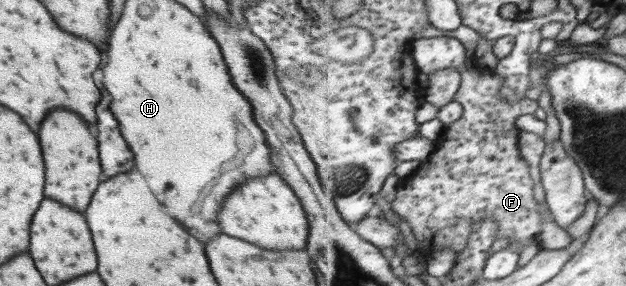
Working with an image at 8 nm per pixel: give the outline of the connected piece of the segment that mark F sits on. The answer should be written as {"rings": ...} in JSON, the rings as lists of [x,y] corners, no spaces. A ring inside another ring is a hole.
{"rings":[[[447,36],[419,38],[414,42],[414,58],[416,64],[418,65],[419,72],[425,73],[426,75],[429,72],[443,70],[447,67],[455,67],[461,71],[461,86],[457,91],[457,94],[455,94],[454,100],[463,104],[464,112],[463,116],[461,116],[455,124],[451,124],[446,127],[441,135],[441,138],[437,140],[437,149],[427,159],[422,161],[421,166],[415,170],[414,174],[409,178],[408,183],[405,183],[397,188],[395,199],[391,202],[391,208],[393,208],[401,219],[407,221],[407,224],[411,225],[411,231],[413,231],[413,235],[417,237],[417,241],[421,243],[421,247],[430,253],[435,251],[435,249],[439,246],[451,247],[455,249],[457,254],[461,253],[461,250],[465,249],[465,247],[467,247],[467,243],[470,242],[471,234],[474,234],[474,224],[483,219],[491,219],[491,217],[499,223],[497,238],[508,238],[510,246],[515,248],[515,251],[519,251],[520,253],[520,251],[525,248],[525,245],[529,243],[537,244],[539,245],[539,249],[543,250],[543,247],[540,246],[542,244],[540,241],[542,215],[540,213],[539,204],[537,204],[537,200],[535,200],[535,192],[533,192],[535,182],[533,182],[533,178],[529,176],[529,164],[521,158],[521,152],[519,152],[519,146],[517,146],[517,136],[519,136],[519,130],[517,130],[517,126],[515,126],[515,120],[517,120],[517,117],[524,114],[535,114],[535,110],[539,110],[539,102],[537,102],[537,99],[531,100],[531,98],[523,98],[523,100],[519,100],[519,102],[511,104],[511,100],[507,100],[507,98],[502,94],[503,78],[501,78],[501,76],[491,76],[489,72],[471,72],[471,70],[467,68],[467,49],[465,49],[465,44],[457,40],[457,38]]]}

